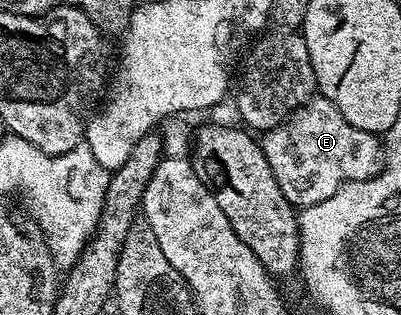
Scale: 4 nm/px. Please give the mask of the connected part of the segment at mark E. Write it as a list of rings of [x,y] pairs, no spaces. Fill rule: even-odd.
[[[314,96],[309,102],[291,114],[286,121],[273,130],[263,131],[259,139],[264,149],[266,160],[270,160],[270,172],[274,172],[274,180],[278,180],[278,188],[282,188],[282,196],[294,208],[313,206],[338,192],[348,182],[370,180],[382,169],[382,142],[377,135],[366,132],[362,128],[354,128],[338,112],[338,108],[323,96]]]

